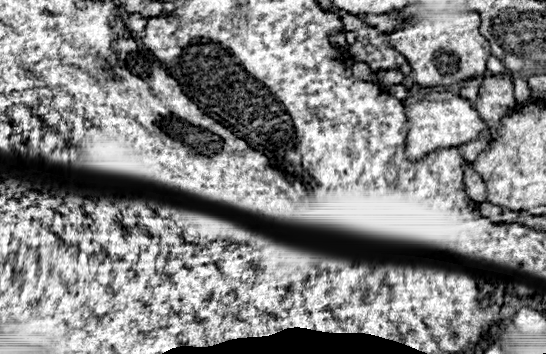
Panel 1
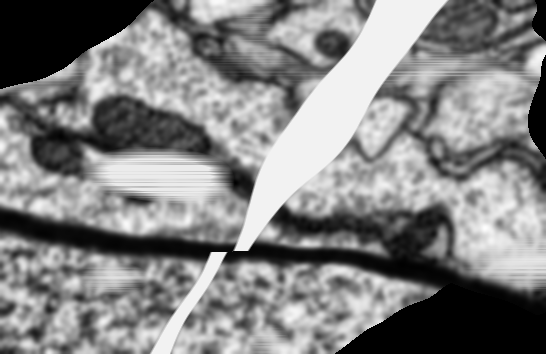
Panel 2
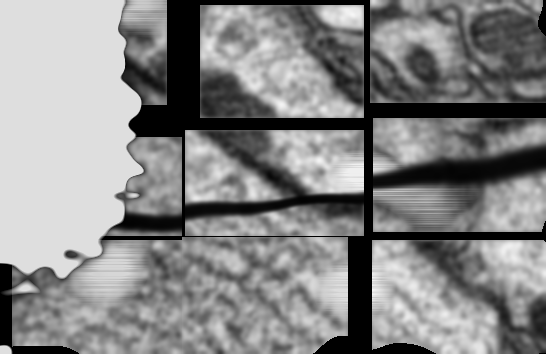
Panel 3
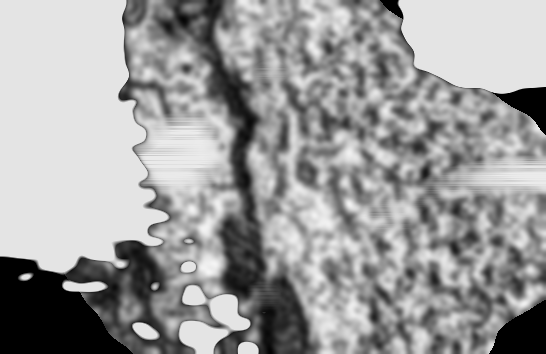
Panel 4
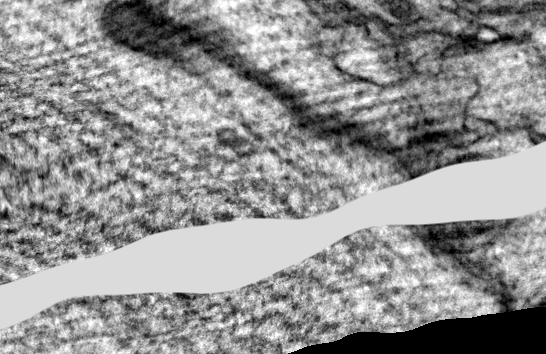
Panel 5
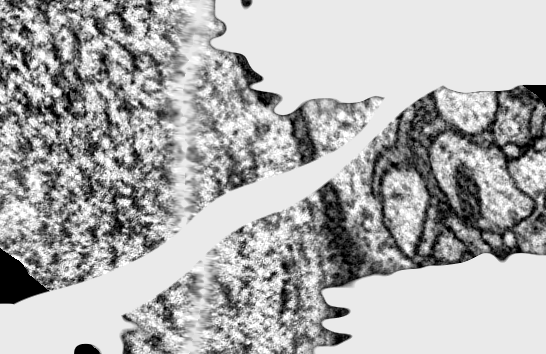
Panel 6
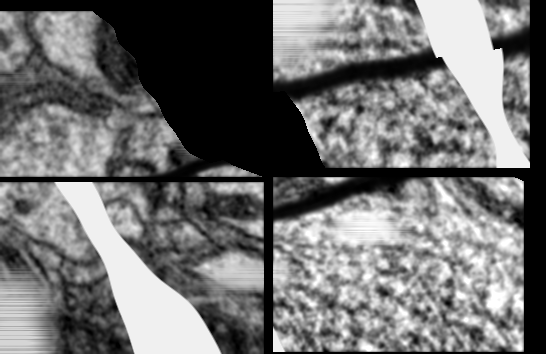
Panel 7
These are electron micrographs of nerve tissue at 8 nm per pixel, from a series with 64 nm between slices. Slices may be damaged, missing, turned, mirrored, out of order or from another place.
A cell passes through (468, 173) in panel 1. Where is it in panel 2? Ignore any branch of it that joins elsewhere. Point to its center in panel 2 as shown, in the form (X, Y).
(436, 147)

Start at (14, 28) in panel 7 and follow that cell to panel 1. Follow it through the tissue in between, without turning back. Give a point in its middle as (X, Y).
(444, 50)

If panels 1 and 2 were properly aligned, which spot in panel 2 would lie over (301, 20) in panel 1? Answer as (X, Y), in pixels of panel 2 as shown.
(177, 45)

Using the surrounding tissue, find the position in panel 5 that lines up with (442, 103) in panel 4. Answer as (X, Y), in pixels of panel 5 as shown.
(199, 336)

